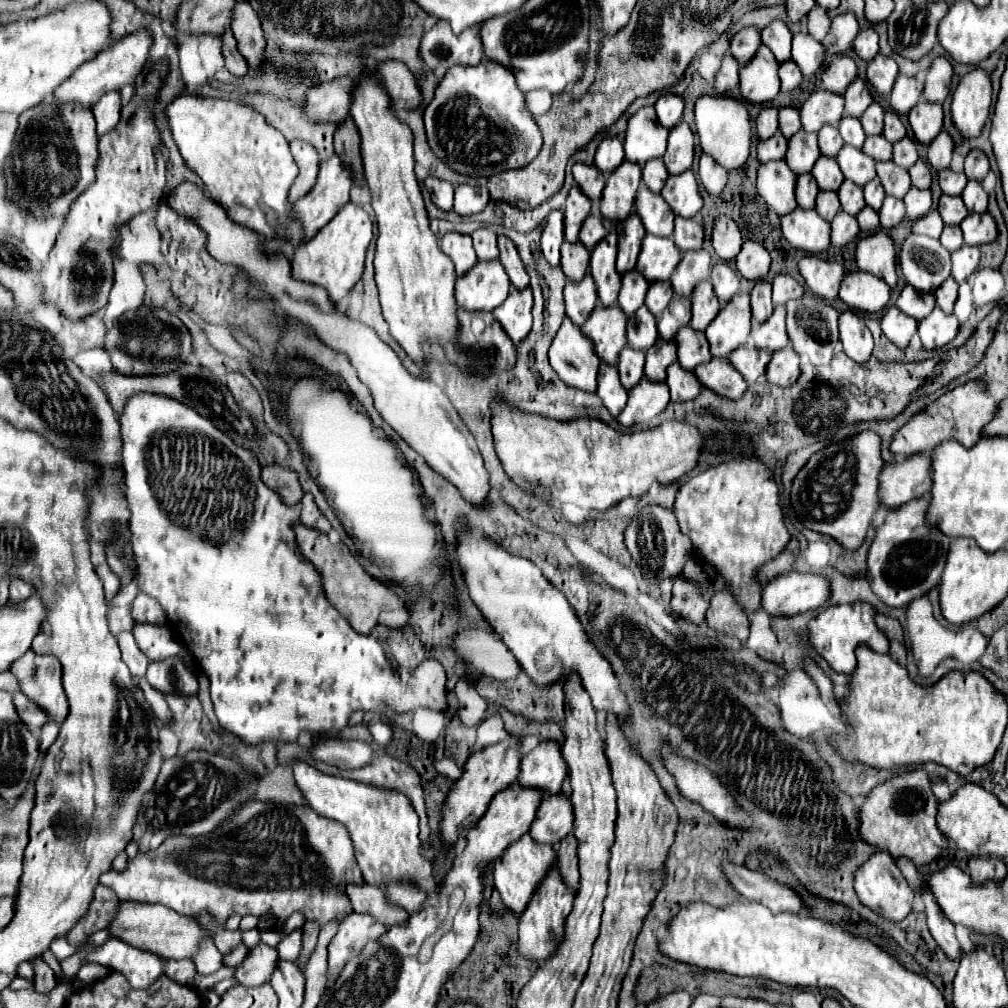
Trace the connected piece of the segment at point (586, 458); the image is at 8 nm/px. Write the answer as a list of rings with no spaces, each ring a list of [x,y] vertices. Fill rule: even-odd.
[[[494,400],[492,408],[494,448],[504,466],[504,472],[526,494],[534,494],[538,486],[550,488],[548,502],[552,506],[576,504],[586,510],[606,510],[628,496],[644,496],[654,482],[662,486],[674,484],[696,466],[696,460],[700,456],[700,432],[690,424],[680,424],[676,420],[668,420],[654,430],[622,434],[596,420],[572,420],[572,424],[556,424],[556,420],[540,420],[540,416],[526,416],[526,412],[514,412],[514,408],[506,406],[504,400]]]

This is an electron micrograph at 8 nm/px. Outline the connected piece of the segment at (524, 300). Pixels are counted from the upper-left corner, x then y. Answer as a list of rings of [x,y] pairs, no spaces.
[[[532,290],[510,292],[506,302],[492,310],[492,316],[502,324],[514,346],[518,346],[532,328]]]

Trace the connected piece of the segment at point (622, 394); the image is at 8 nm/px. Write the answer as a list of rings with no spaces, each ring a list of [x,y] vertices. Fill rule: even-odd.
[[[600,364],[598,368],[598,392],[602,404],[608,408],[612,418],[616,418],[626,404],[626,390],[620,388],[620,378],[616,376],[616,368],[610,364]]]

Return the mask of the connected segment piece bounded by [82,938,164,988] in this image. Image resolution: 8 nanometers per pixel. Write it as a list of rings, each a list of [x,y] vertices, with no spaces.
[[[108,938],[102,946],[82,958],[84,964],[102,964],[126,976],[132,988],[148,988],[160,974],[164,960],[152,952],[132,948],[122,940]]]

